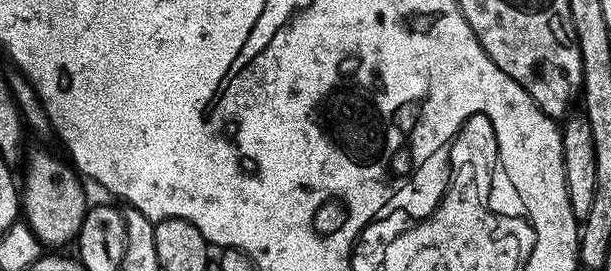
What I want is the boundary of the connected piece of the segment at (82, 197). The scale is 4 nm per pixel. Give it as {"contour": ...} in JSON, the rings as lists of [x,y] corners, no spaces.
{"contour":[[[38,149],[25,156],[26,172],[20,175],[20,211],[24,216],[24,222],[28,228],[29,234],[34,235],[42,243],[47,243],[47,248],[62,249],[65,243],[73,244],[80,233],[80,225],[84,221],[88,210],[86,203],[86,191],[82,188],[83,180],[79,172],[65,158],[57,159],[50,152],[50,149]]]}

